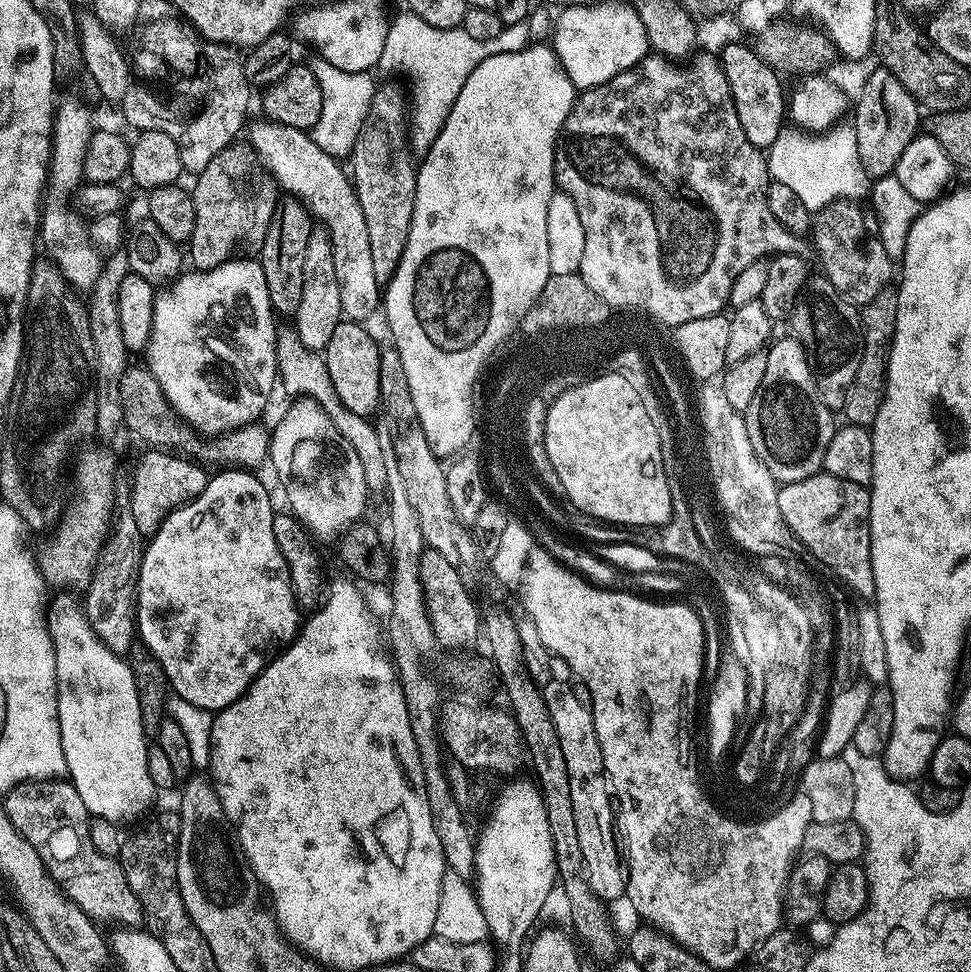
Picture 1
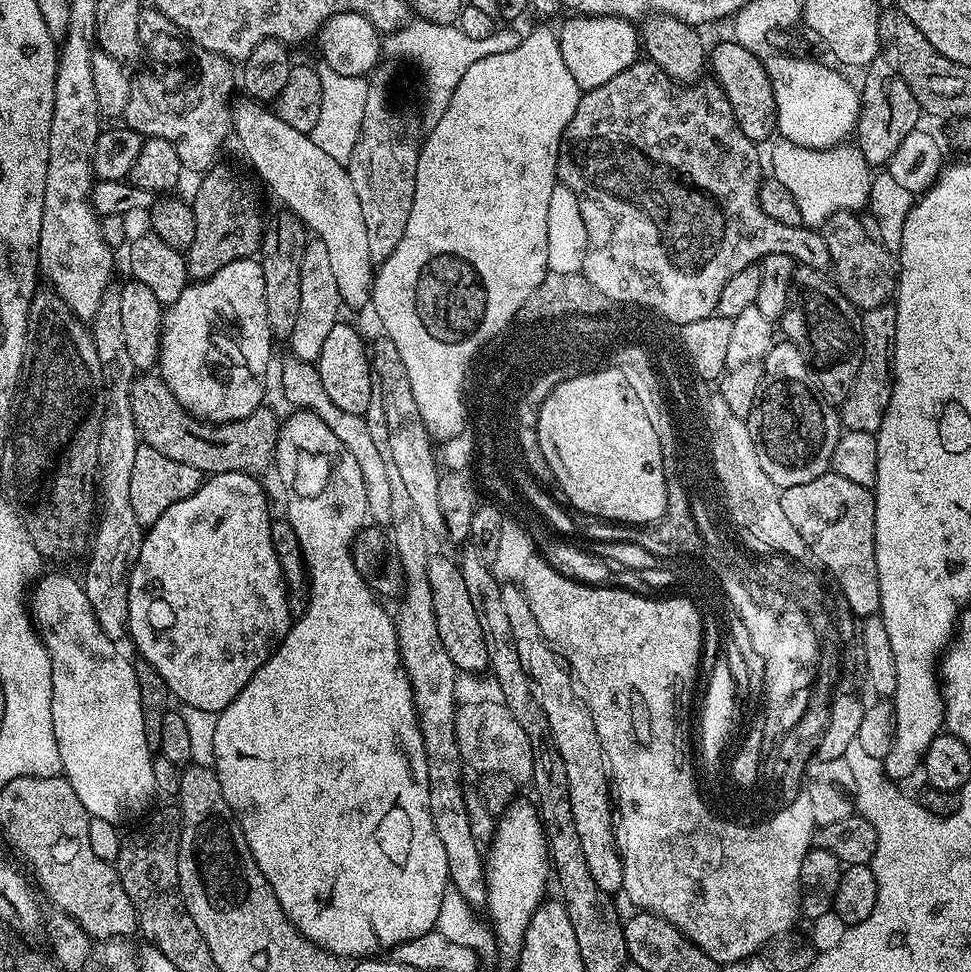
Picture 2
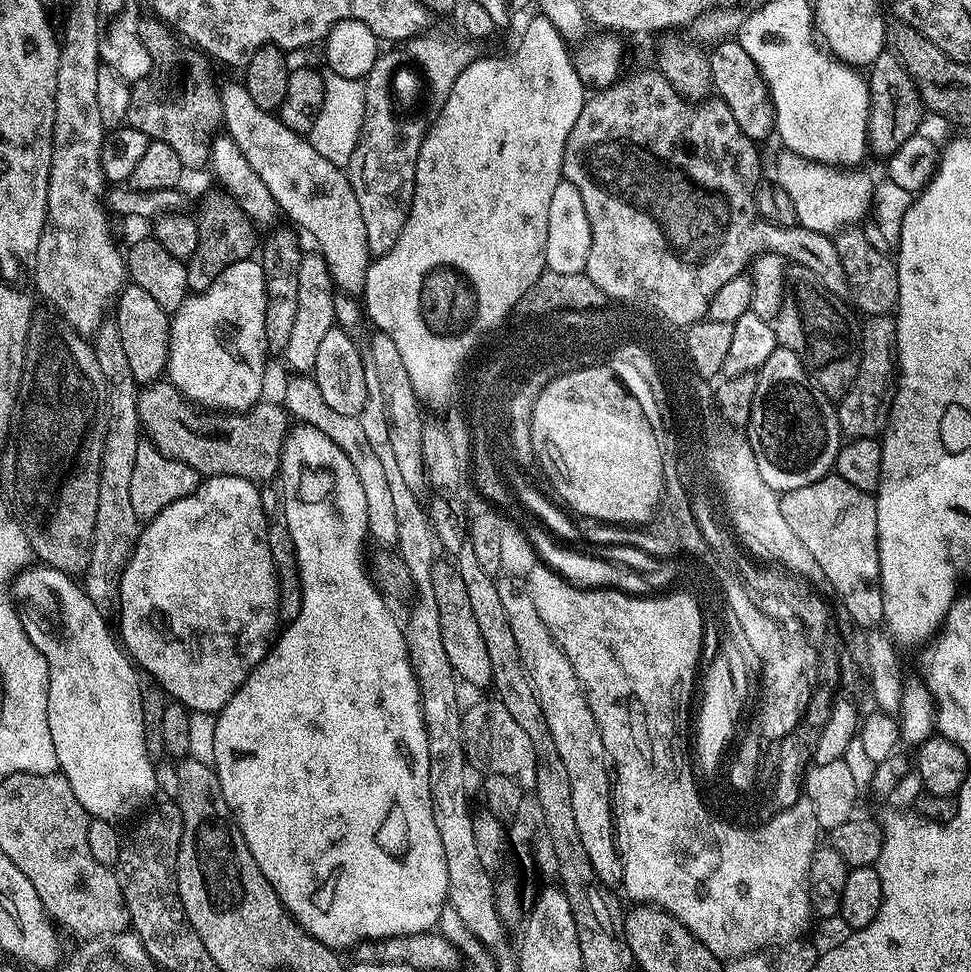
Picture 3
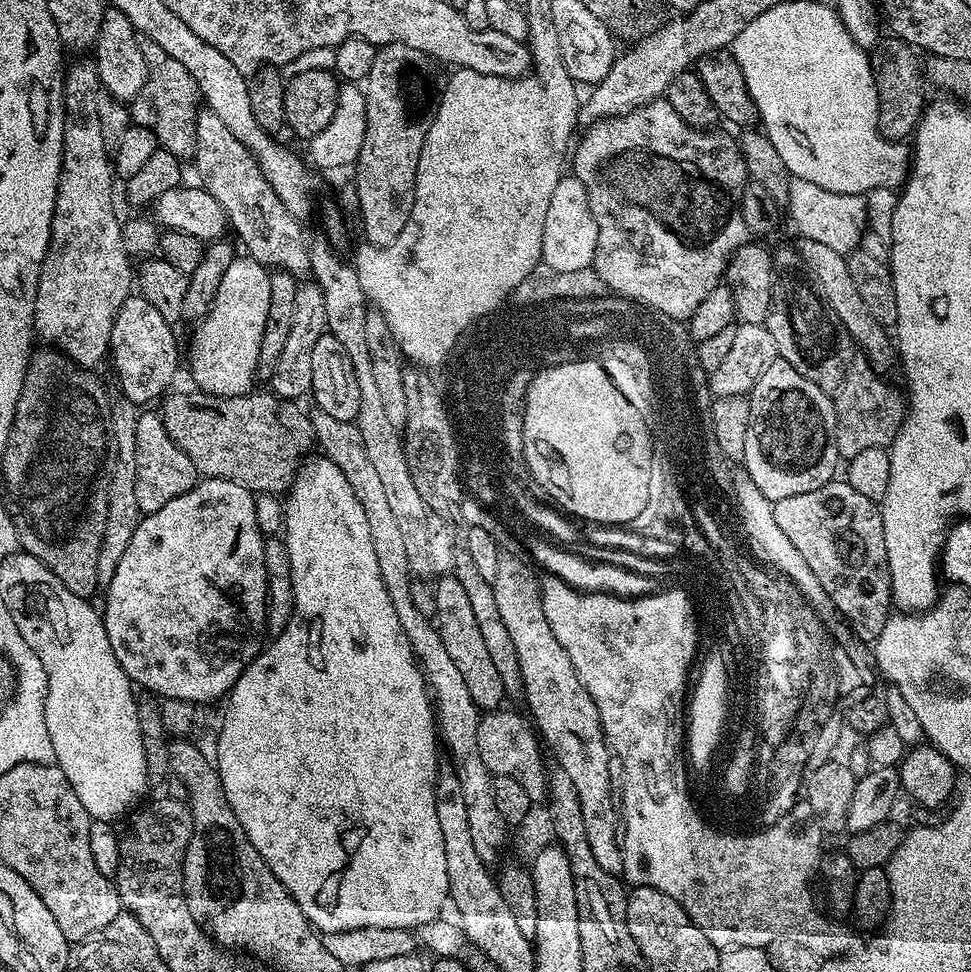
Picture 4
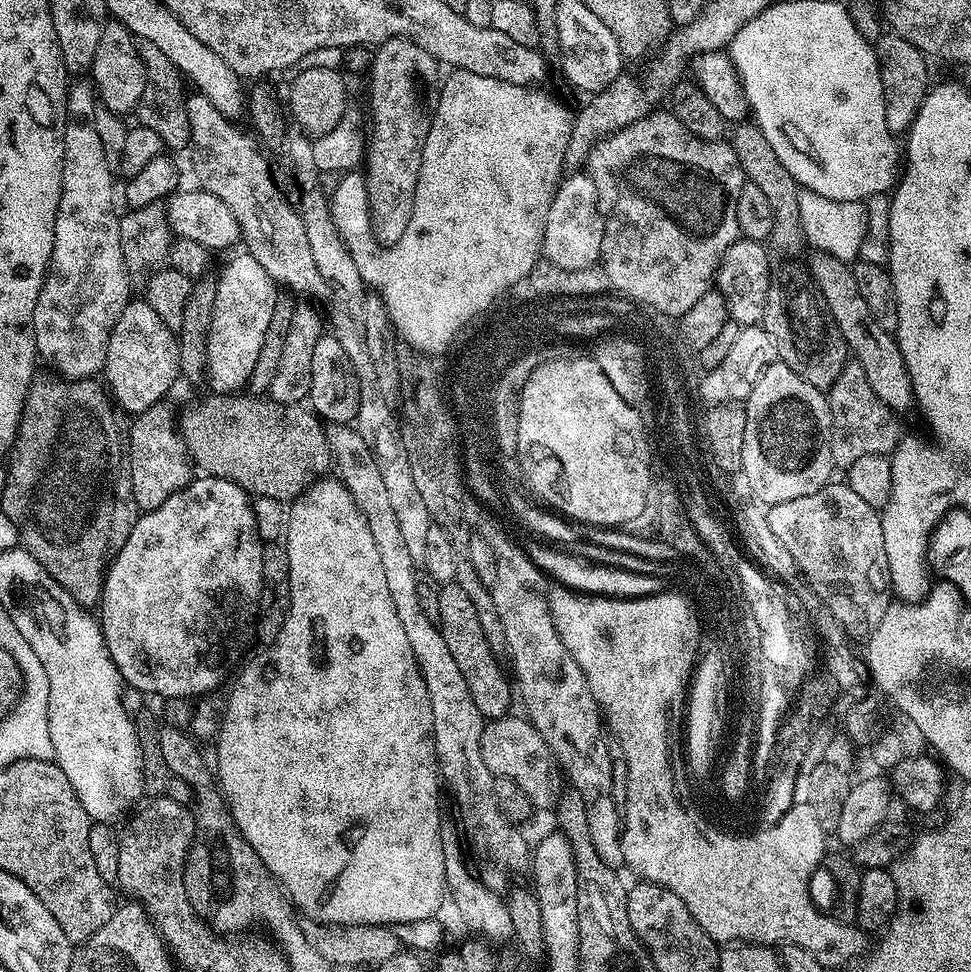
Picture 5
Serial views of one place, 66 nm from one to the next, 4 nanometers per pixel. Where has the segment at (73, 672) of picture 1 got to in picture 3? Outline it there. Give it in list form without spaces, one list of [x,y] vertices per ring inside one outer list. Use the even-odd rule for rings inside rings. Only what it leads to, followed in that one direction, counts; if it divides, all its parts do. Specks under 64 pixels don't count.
[[[29,566],[13,577],[10,591],[22,630],[26,630],[26,638],[30,638],[38,654],[46,658],[48,721],[50,738],[54,738],[54,754],[58,754],[59,771],[70,782],[74,798],[82,802],[89,817],[120,822],[135,808],[143,809],[143,804],[158,792],[156,764],[152,763],[146,752],[142,694],[139,693],[141,677],[136,677],[137,669],[133,661],[118,643],[113,629],[112,632],[108,629],[100,613],[103,612],[101,605],[95,604],[73,577],[47,566]]]

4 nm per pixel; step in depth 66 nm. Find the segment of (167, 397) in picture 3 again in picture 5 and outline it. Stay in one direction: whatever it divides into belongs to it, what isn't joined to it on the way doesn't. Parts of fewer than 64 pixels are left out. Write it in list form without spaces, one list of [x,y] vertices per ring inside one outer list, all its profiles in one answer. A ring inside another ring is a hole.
[[[212,394],[209,397],[197,409],[188,408],[178,416],[189,457],[201,473],[234,482],[249,497],[265,496],[281,502],[295,500],[309,485],[329,475],[327,472],[334,464],[332,451],[325,425],[315,412],[300,404],[278,404],[271,398],[255,398],[250,394]]]

